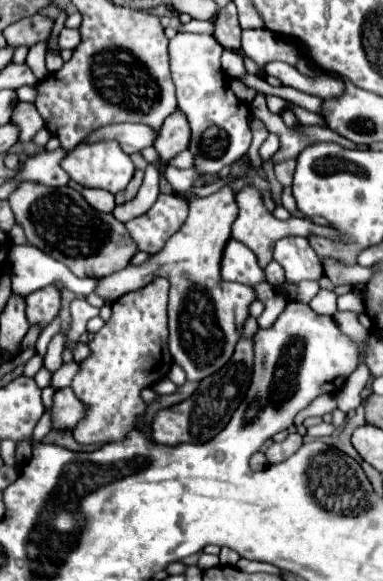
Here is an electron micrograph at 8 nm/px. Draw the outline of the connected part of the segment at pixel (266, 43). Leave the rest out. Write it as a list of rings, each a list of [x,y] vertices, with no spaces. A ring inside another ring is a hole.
[[[244,29],[242,31],[242,51],[254,60],[260,68],[261,78],[266,78],[264,67],[270,61],[284,61],[296,67],[300,53],[290,43],[276,37],[268,29]]]

